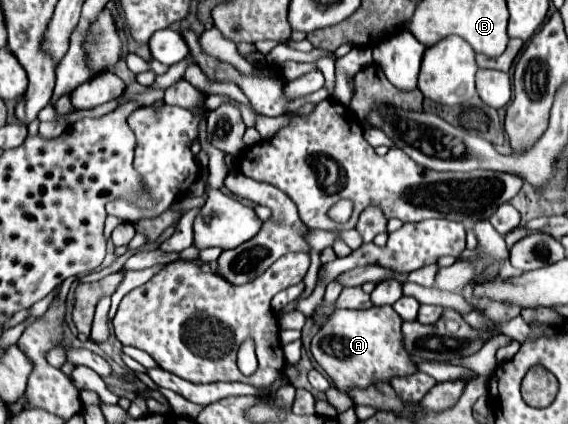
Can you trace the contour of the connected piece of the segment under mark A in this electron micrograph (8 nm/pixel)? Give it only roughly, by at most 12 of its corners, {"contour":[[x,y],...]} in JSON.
{"contour":[[392,306],[334,310],[312,356],[340,392],[410,376]]}

